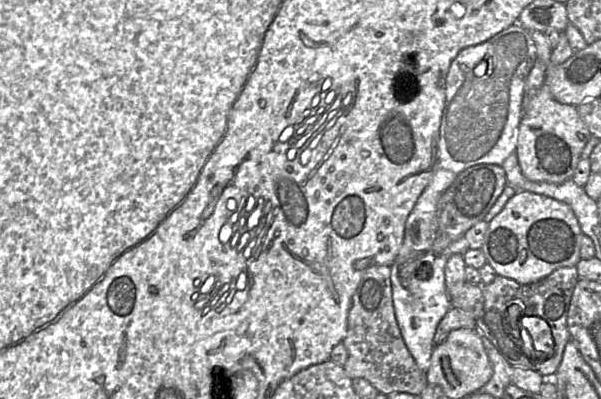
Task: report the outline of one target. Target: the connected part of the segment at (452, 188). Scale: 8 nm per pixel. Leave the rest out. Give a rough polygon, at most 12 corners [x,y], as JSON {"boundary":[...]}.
{"boundary":[[500,165],[457,174],[437,201],[432,252],[482,221],[506,185]]}

